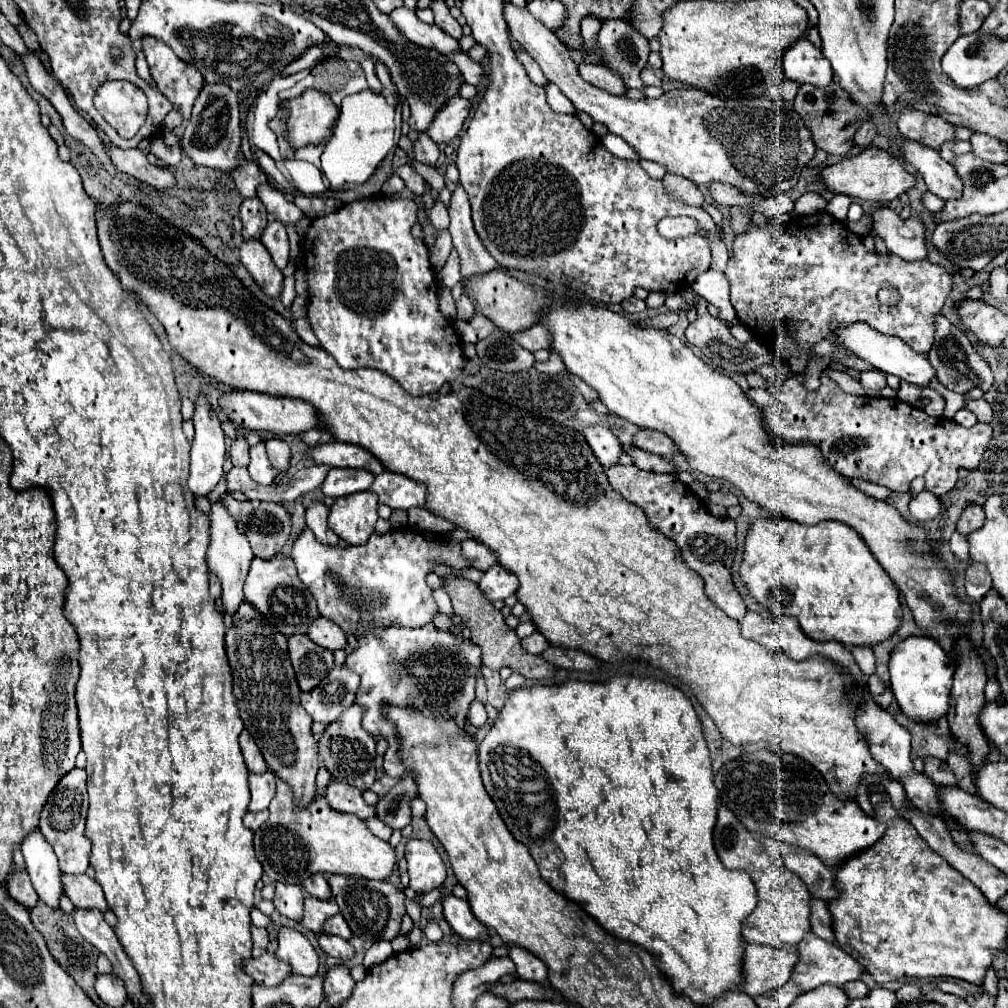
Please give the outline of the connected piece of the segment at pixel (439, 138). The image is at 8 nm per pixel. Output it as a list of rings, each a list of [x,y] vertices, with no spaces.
[[[452,96],[442,106],[442,110],[438,110],[438,114],[434,116],[432,124],[426,128],[426,134],[436,144],[450,142],[460,132],[468,112],[470,112],[470,100],[466,100],[462,96]]]

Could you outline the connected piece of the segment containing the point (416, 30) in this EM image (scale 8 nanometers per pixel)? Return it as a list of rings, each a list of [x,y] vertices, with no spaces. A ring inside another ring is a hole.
[[[406,6],[390,12],[388,16],[390,16],[392,24],[398,28],[398,32],[404,36],[404,40],[408,40],[410,44],[416,44],[426,50],[436,50],[440,54],[450,54],[450,50],[460,50],[460,46],[458,46],[458,42],[454,42],[454,38],[444,34],[438,26],[420,22],[416,12]]]

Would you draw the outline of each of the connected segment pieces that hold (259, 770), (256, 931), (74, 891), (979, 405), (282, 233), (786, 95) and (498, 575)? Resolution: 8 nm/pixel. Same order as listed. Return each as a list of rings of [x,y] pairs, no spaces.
[[[246,730],[240,734],[240,750],[242,750],[244,762],[246,762],[246,768],[250,774],[264,774],[268,770],[258,746],[254,744],[254,740],[250,738],[250,734]]]
[[[250,926],[252,932],[252,956],[262,956],[266,952],[268,946],[268,930],[266,928],[258,928],[258,926]]]
[[[62,874],[62,884],[66,888],[66,896],[72,900],[76,908],[96,908],[100,912],[108,910],[102,886],[94,878],[88,878],[86,874],[78,876]]]
[[[964,394],[964,408],[970,410],[978,418],[978,422],[990,422],[992,420],[992,408],[984,398],[974,400],[968,394]]]
[[[270,222],[266,230],[262,232],[262,244],[268,248],[274,264],[284,270],[290,260],[290,244],[288,244],[288,234],[286,228],[280,222]]]
[[[784,78],[780,84],[778,84],[778,88],[776,88],[776,92],[778,92],[778,96],[782,98],[782,100],[794,100],[796,98],[796,90],[798,90],[798,82],[794,82],[794,80],[788,80],[788,78]]]
[[[492,566],[490,570],[486,570],[482,574],[482,580],[478,582],[482,594],[486,598],[490,598],[490,602],[494,600],[504,600],[510,594],[514,594],[516,590],[516,578],[514,574],[508,574],[508,570],[504,570],[502,566]]]

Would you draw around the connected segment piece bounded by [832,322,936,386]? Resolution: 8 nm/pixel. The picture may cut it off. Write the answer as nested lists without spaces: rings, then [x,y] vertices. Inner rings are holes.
[[[854,322],[854,324],[848,324],[848,326],[840,326],[840,328],[832,330],[832,338],[834,338],[834,342],[842,344],[846,350],[856,354],[858,358],[872,364],[874,368],[878,368],[882,372],[888,372],[888,374],[894,374],[894,376],[898,376],[898,378],[902,378],[910,384],[928,386],[928,382],[936,376],[936,370],[930,366],[926,354],[918,354],[918,352],[910,350],[910,346],[906,346],[906,342],[902,342],[900,338],[880,334],[864,322]]]

